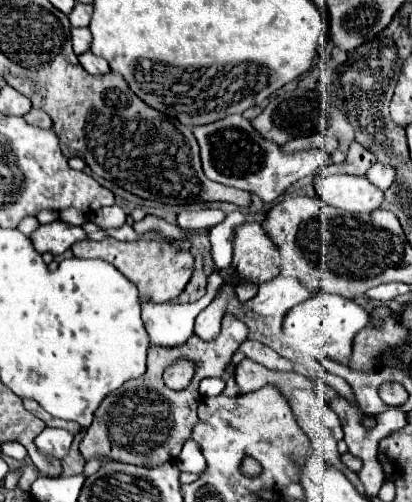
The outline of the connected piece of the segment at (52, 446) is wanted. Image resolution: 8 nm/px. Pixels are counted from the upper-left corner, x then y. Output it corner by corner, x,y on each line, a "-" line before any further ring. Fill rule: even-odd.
43,429
37,437
35,437
35,447
39,453
43,453
45,457
51,459
63,459
69,453
73,435
65,429

